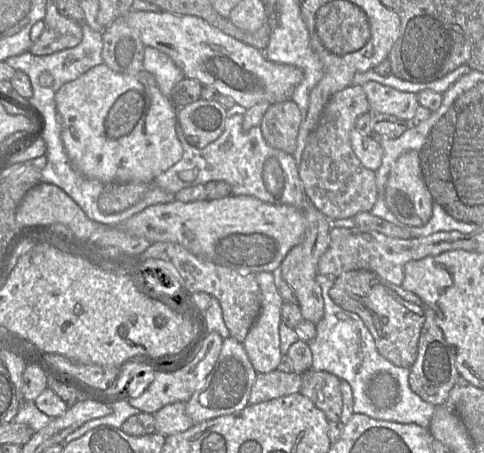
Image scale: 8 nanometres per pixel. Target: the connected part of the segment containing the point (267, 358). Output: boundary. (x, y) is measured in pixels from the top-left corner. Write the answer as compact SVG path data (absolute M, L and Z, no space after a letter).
M258 272L256 281L261 291L261 308L244 341L244 349L257 374L277 369L280 351L279 325L283 299L276 288L276 273Z

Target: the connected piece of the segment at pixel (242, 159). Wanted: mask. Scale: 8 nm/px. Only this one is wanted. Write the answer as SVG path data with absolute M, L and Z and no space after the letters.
M242 109L229 115L222 134L215 141L200 149L187 142L177 121L176 134L183 149L182 158L168 170L159 174L154 180L154 186L176 194L184 188L223 180L230 185L231 195L246 195L271 204L292 205L302 212L303 184L293 155L271 147L265 141L260 126L244 131L242 121L245 111Z

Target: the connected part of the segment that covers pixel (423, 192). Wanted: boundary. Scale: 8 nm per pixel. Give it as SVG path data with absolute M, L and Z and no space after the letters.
M406 151L394 163L385 189L385 203L404 225L422 226L430 220L433 199L423 179L419 151Z

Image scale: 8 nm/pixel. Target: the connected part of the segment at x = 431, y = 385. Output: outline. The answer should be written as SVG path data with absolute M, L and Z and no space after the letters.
M425 307L425 320L418 341L418 354L410 367L409 386L424 401L440 406L445 403L451 388L458 379L459 372L455 366L455 352L445 340L441 328L435 322L435 312Z

